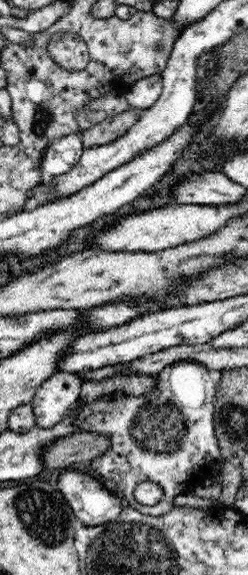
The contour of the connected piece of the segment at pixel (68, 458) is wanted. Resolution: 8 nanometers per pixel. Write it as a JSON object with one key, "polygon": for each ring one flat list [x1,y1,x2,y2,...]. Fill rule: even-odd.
{"polygon":[[79,431,57,438,51,446,43,450,43,468,65,469,77,462,86,463,99,456,103,456,111,446,111,439,107,435]]}

